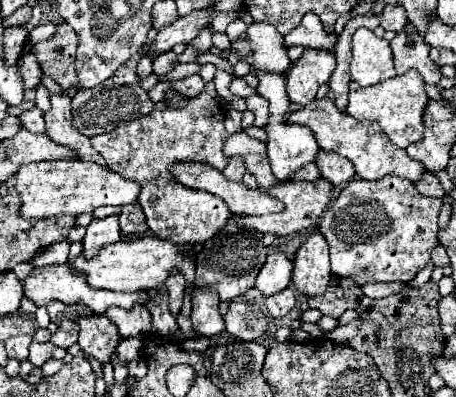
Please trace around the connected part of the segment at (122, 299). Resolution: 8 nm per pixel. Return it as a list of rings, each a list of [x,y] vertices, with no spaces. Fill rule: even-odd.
[[[69,262],[65,264],[51,264],[51,266],[41,266],[35,268],[29,278],[23,282],[23,290],[25,296],[29,300],[33,300],[37,306],[47,306],[51,300],[59,300],[63,304],[85,304],[93,314],[105,314],[107,308],[111,306],[119,306],[125,310],[131,310],[135,304],[145,306],[149,300],[149,294],[145,290],[139,292],[131,292],[131,294],[115,294],[111,290],[99,290],[99,288],[91,288],[87,284],[87,276],[77,272],[73,266],[69,266]]]

